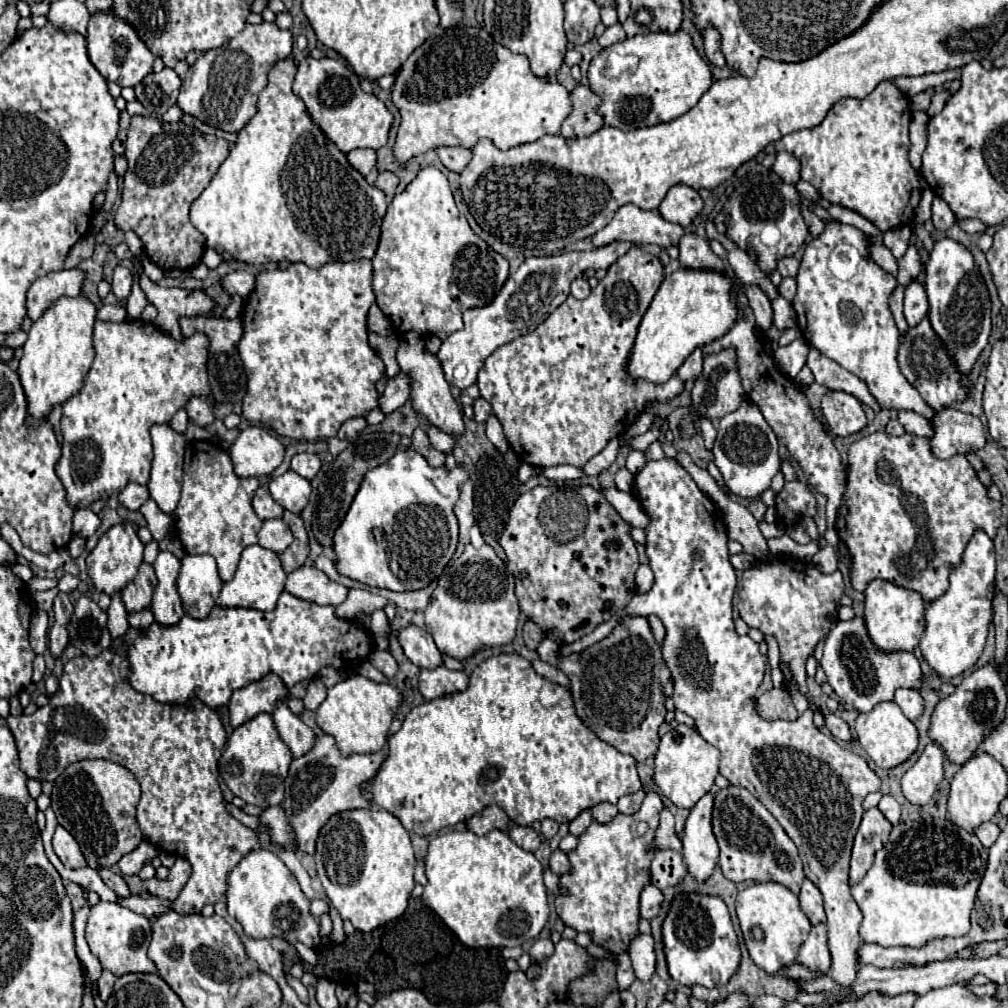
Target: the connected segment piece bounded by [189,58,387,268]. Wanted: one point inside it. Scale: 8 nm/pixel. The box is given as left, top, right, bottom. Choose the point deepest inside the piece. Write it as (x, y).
(285, 192)

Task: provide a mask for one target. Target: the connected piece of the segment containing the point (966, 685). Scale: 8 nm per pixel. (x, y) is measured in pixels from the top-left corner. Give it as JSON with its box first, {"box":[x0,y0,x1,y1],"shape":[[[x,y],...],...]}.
{"box":[929,664,1007,764],"shape":[[[987,664],[967,676],[953,694],[941,698],[931,714],[929,738],[941,746],[951,764],[965,764],[979,748],[979,744],[1005,720],[1007,694],[1005,682],[999,678],[993,664]]]}

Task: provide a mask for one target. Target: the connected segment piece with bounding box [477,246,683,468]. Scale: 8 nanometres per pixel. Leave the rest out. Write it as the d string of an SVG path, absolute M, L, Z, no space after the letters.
M631 246L627 254L609 266L605 278L599 280L585 300L577 300L569 294L569 298L533 332L499 346L485 360L477 376L477 386L481 396L493 406L493 414L499 418L511 448L523 462L531 466L571 464L581 468L587 460L599 454L611 438L625 432L649 400L667 402L683 390L683 380L677 376L655 386L651 382L633 380L625 368L635 342L635 330L663 278L665 272L661 260L655 254L645 252L641 246Z

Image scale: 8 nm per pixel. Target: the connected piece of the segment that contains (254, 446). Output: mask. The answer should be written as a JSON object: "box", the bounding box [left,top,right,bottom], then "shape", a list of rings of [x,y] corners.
{"box":[229,426,285,478],"shape":[[[249,426],[239,432],[229,448],[233,472],[239,478],[269,476],[283,460],[285,446],[261,426]]]}

